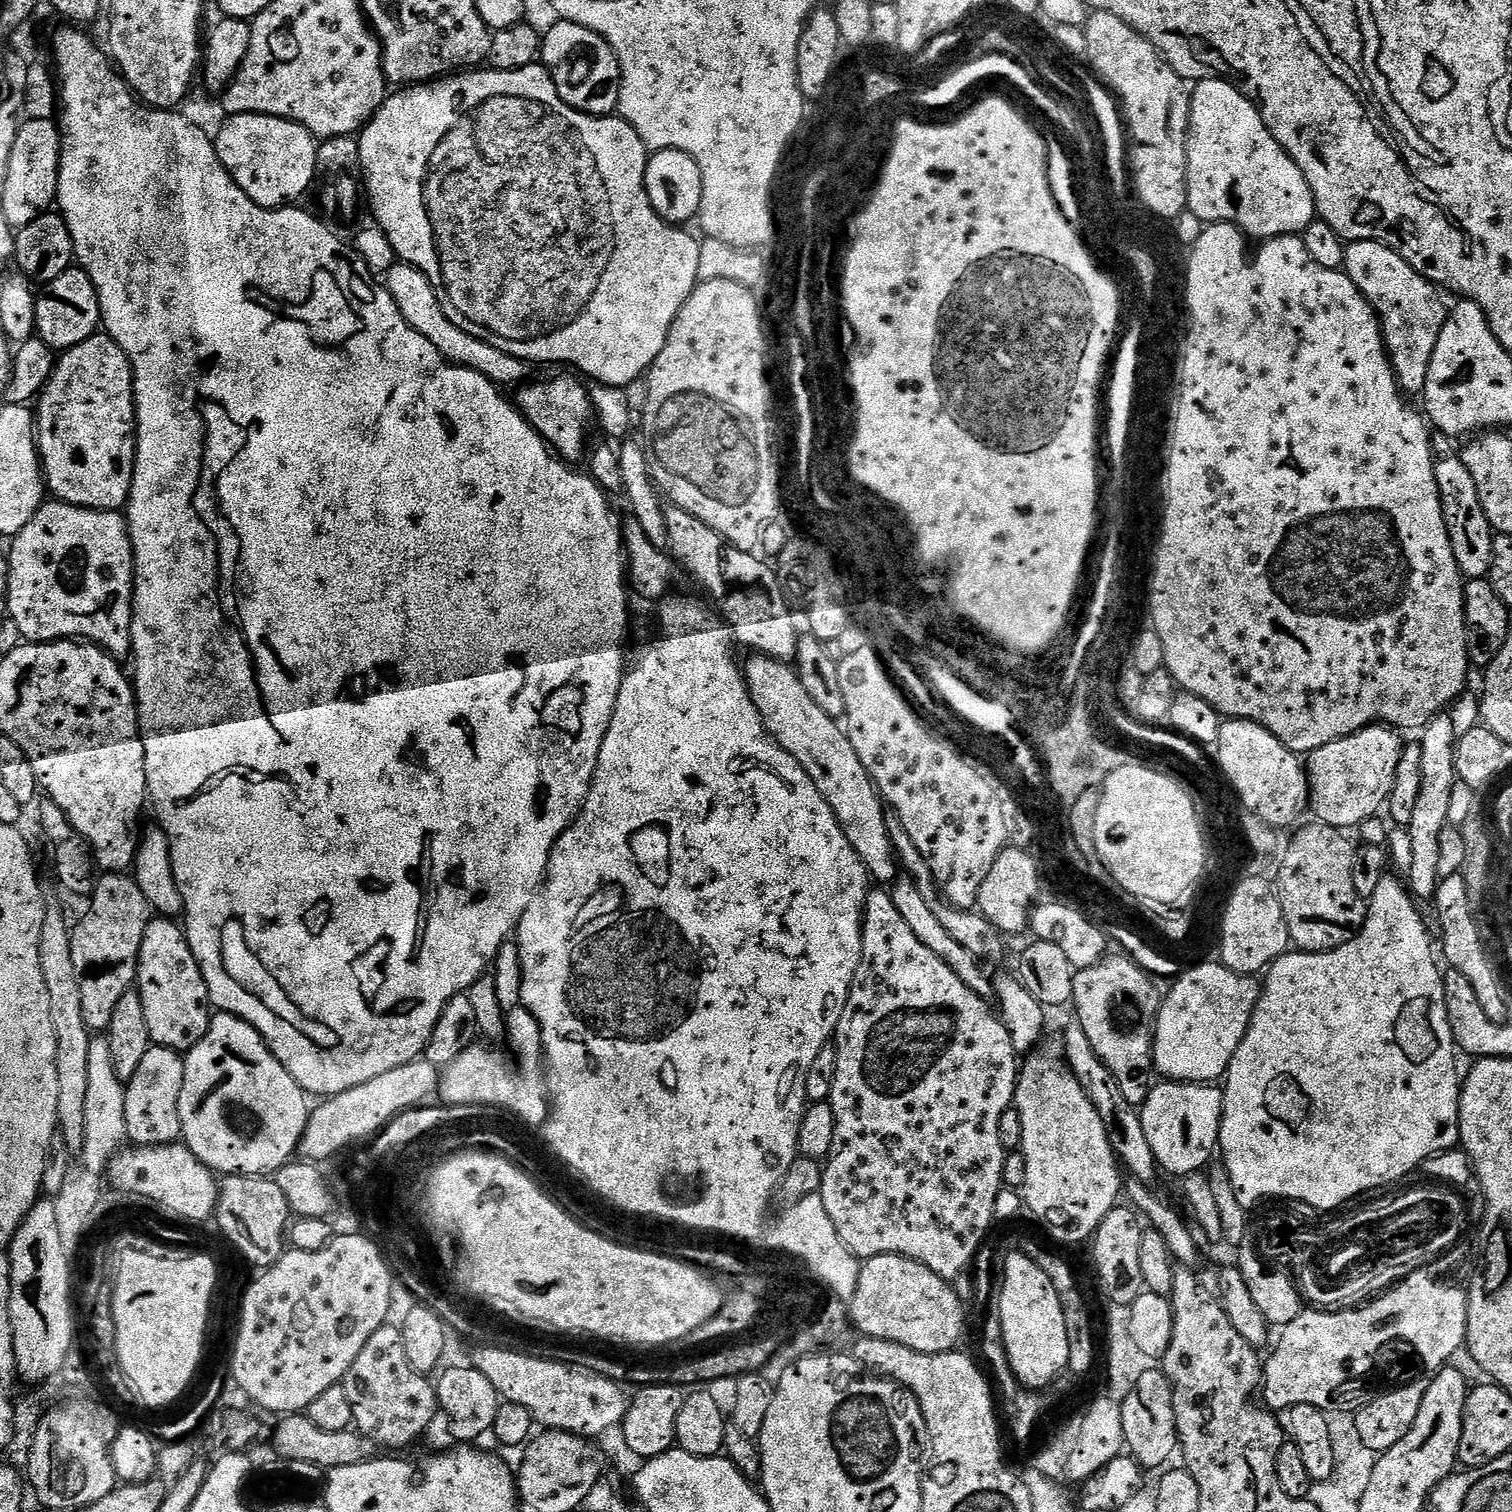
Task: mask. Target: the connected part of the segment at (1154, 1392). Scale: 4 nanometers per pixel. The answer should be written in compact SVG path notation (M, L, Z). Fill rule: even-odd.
M1163 1371L1144 1372L1134 1379L1132 1389L1121 1404L1118 1411L1122 1422L1122 1441L1127 1455L1131 1456L1141 1469L1163 1469L1168 1459L1178 1452L1176 1438L1176 1423L1174 1422L1174 1410L1172 1409L1172 1388Z

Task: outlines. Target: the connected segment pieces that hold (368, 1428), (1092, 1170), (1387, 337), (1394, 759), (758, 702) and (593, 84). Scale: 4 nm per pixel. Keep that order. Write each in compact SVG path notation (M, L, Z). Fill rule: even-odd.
M382 1327L368 1339L346 1370L342 1387L352 1411L355 1431L381 1449L406 1447L438 1416L433 1381L408 1365L399 1327Z
M1033 1051L1027 1057L1028 1061L1021 1063L1018 1068L1016 1078L1016 1094L1014 1097L1014 1112L1016 1108L1016 1120L1020 1123L1020 1149L1018 1155L1024 1161L1024 1182L1022 1185L1022 1204L1025 1209L1028 1208L1045 1224L1046 1227L1052 1228L1052 1236L1056 1240L1061 1240L1064 1244L1080 1244L1089 1239L1095 1233L1096 1228L1102 1222L1102 1218L1106 1218L1106 1214L1110 1214L1112 1208L1117 1207L1118 1198L1122 1196L1122 1181L1120 1182L1121 1171L1118 1169L1118 1159L1112 1152L1110 1142L1107 1140L1106 1126L1103 1125L1102 1118L1099 1117L1091 1100L1083 1092L1081 1086L1076 1081L1075 1076L1068 1068L1067 1064L1061 1057L1047 1056L1044 1052Z
M1376 240L1351 241L1344 249L1342 270L1376 312L1384 350L1401 393L1423 393L1426 370L1446 315L1446 304L1444 308L1437 285L1414 271L1394 249Z
M1369 724L1349 736L1326 742L1318 750L1307 753L1307 795L1312 800L1312 812L1317 821L1331 828L1349 830L1368 820L1385 807L1398 770L1402 741L1391 727Z
M759 654L749 655L748 665L745 663L743 665L742 671L744 674L745 681L748 685L748 690L752 694L752 701L754 706L758 710L758 714L762 718L764 723L764 730L768 733L769 737L777 744L782 750L786 750L786 754L790 754L790 758L794 758L798 762L798 766L802 766L802 770L806 770L806 774L814 782L814 786L818 790L818 794L822 794L822 798L830 806L830 810L834 815L836 815L836 822L840 827L842 834L849 847L852 848L854 854L860 859L861 863L864 864L864 869L867 870L869 877L873 881L876 880L888 880L887 882L892 882L897 879L898 876L898 860L893 853L891 839L888 836L887 824L886 824L886 806L880 798L879 792L876 791L876 786L873 784L871 778L868 776L868 771L862 766L862 762L858 758L858 754L854 754L854 746L850 746L848 741L847 731L833 717L827 716L822 708L818 706L810 694L806 694L806 686L802 686L800 677L795 669L795 667L789 666L787 663L781 662L779 660L772 659L771 656L761 656Z
M557 19L556 25L549 30L548 33L543 33L541 42L538 47L538 60L539 63L548 71L548 77L552 80L552 85L556 87L558 98L562 102L566 102L566 106L570 106L576 112L585 112L588 116L603 116L605 114L612 114L617 111L618 105L616 102L616 90L618 87L618 69L616 66L616 55L610 50L608 43L605 42L598 34L594 34L590 30L586 30L582 26L578 26L569 20Z

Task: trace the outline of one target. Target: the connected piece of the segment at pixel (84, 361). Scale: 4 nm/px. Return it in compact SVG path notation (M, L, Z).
M95 334L86 338L80 345L68 351L61 351L58 359L52 365L52 373L38 395L38 403L34 408L36 421L36 443L40 453L42 477L47 491L52 492L57 501L73 504L79 508L96 508L99 512L120 510L128 503L128 491L132 485L132 461L134 459L134 397L132 394L132 364L128 356L107 334Z

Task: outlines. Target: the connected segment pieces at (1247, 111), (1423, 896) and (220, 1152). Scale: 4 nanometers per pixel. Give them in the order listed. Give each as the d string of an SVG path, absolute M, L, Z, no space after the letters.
M1213 78L1210 80L1201 80L1191 89L1190 103L1188 106L1188 123L1186 125L1186 149L1188 151L1188 169L1186 171L1186 185L1188 189L1188 200L1186 208L1191 215L1195 216L1205 225L1210 224L1235 224L1245 237L1256 239L1256 242L1272 240L1275 236L1295 236L1303 233L1303 230L1311 220L1317 219L1316 203L1312 197L1310 186L1306 178L1293 160L1285 154L1282 146L1272 135L1270 130L1265 126L1263 118L1260 116L1260 110L1253 101L1247 96L1243 96L1235 86L1229 84L1227 80Z
M1437 714L1423 725L1421 734L1418 737L1418 743L1421 748L1421 789L1418 792L1418 798L1414 805L1414 812L1410 816L1410 822L1406 827L1406 848L1412 851L1412 861L1408 864L1408 882L1407 887L1411 895L1417 901L1431 901L1436 894L1436 888L1440 885L1442 877L1437 870L1439 862L1439 836L1448 824L1448 807L1454 786L1458 783L1456 778L1456 767L1454 766L1454 750L1456 749L1456 734L1452 726L1452 720L1448 714Z
M227 1014L213 1015L208 1021L206 1031L191 1045L182 1062L180 1096L176 1099L176 1110L180 1115L180 1136L182 1137L182 1143L205 1166L211 1168L213 1173L220 1174L220 1172L224 1172L223 1175L225 1177L243 1176L245 1178L260 1178L256 1176L262 1175L263 1172L268 1172L268 1174L275 1173L277 1169L280 1169L284 1164L289 1163L293 1159L303 1132L307 1128L310 1105L308 1106L304 1099L306 1099L304 1089L294 1082L291 1074L280 1065L276 1055L268 1049L264 1039L246 1021Z

